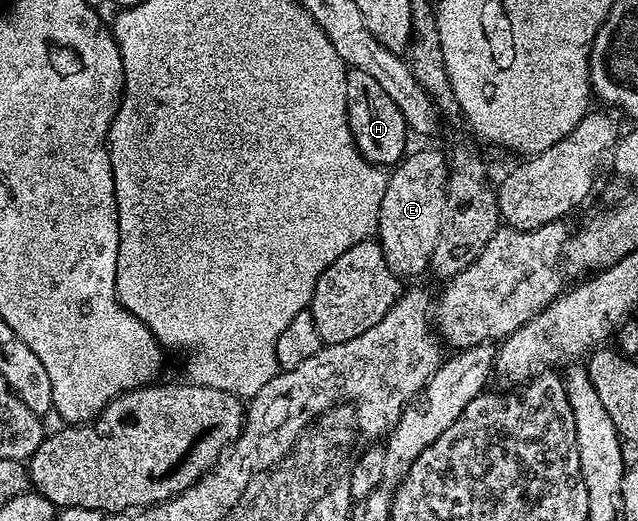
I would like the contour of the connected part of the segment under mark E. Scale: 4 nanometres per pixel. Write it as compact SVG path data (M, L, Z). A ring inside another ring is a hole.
M414 150L388 174L378 223L378 241L384 250L386 264L404 280L431 267L448 199L450 167L447 157L436 150Z

